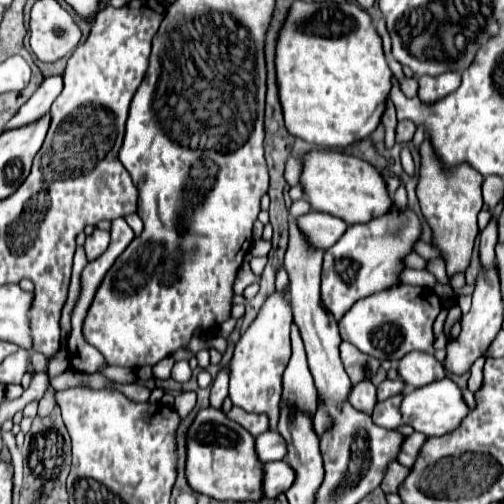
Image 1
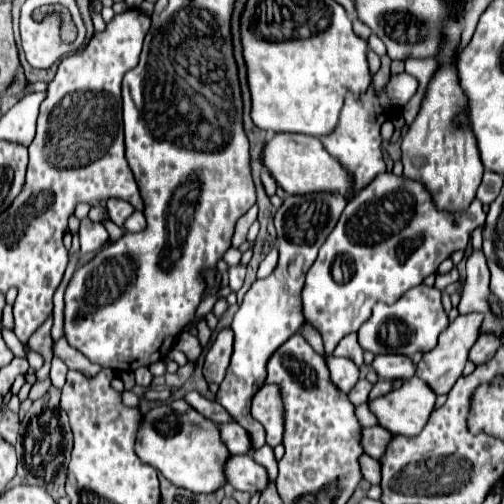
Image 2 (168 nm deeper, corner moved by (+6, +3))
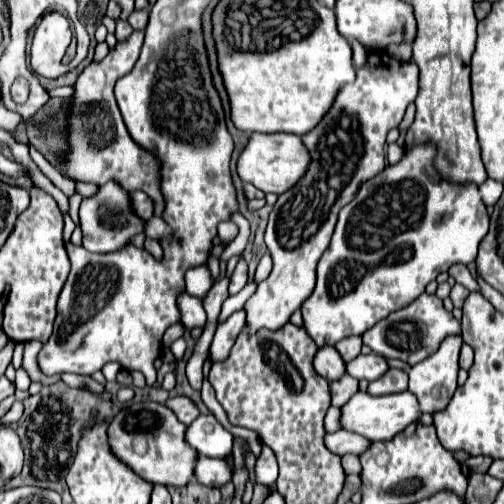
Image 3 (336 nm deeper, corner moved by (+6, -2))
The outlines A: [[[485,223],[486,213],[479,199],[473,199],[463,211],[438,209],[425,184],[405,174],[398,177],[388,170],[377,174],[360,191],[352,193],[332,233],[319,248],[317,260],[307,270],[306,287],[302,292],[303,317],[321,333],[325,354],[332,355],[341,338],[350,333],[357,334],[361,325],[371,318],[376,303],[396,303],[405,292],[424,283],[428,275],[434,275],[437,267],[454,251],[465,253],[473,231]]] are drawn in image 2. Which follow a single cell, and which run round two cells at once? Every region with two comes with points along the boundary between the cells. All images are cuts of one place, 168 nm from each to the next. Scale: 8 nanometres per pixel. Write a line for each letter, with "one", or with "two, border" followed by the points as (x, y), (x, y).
A: one

